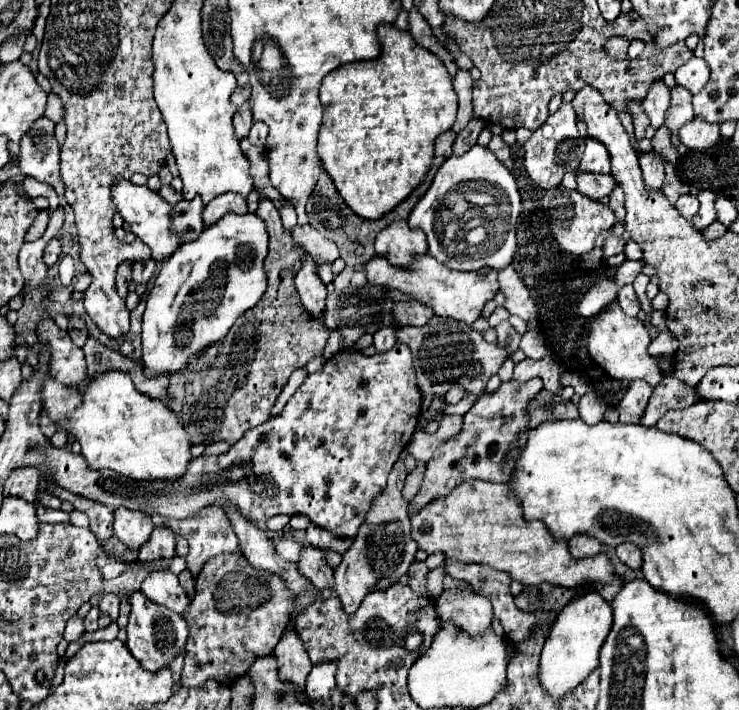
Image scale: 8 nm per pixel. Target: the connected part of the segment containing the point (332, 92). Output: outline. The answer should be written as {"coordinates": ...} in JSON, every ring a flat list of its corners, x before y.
{"coordinates":[[394,24,378,26,380,56,344,64,330,72,320,88,320,102,324,108,322,126,318,134,318,154,324,170,334,180,346,204,366,220,376,220,402,202,426,176,438,134,450,130,456,120,456,94,446,66,426,52,410,32,398,30]]}

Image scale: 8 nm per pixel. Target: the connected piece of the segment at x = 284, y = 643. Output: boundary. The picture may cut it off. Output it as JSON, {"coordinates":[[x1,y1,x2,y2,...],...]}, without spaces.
{"coordinates":[[286,628,274,656,278,660,278,670,282,680,290,680,300,690,304,690,304,680,312,668,310,656,306,656,306,650,302,650,302,638,298,636,296,628]]}

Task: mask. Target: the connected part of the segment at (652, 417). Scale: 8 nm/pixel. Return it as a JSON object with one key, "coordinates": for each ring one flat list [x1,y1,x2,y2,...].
{"coordinates":[[664,374,662,384,658,384,658,388,654,388,652,398,646,406,646,412,642,414,640,424,644,426,654,426,666,410,670,408,688,408,690,404,698,402,694,388,676,380,672,374]]}

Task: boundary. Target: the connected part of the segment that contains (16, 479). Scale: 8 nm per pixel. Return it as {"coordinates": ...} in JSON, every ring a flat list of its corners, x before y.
{"coordinates":[[16,468,4,484,4,496,16,496,28,502,36,502,38,480,40,474,36,468]]}

